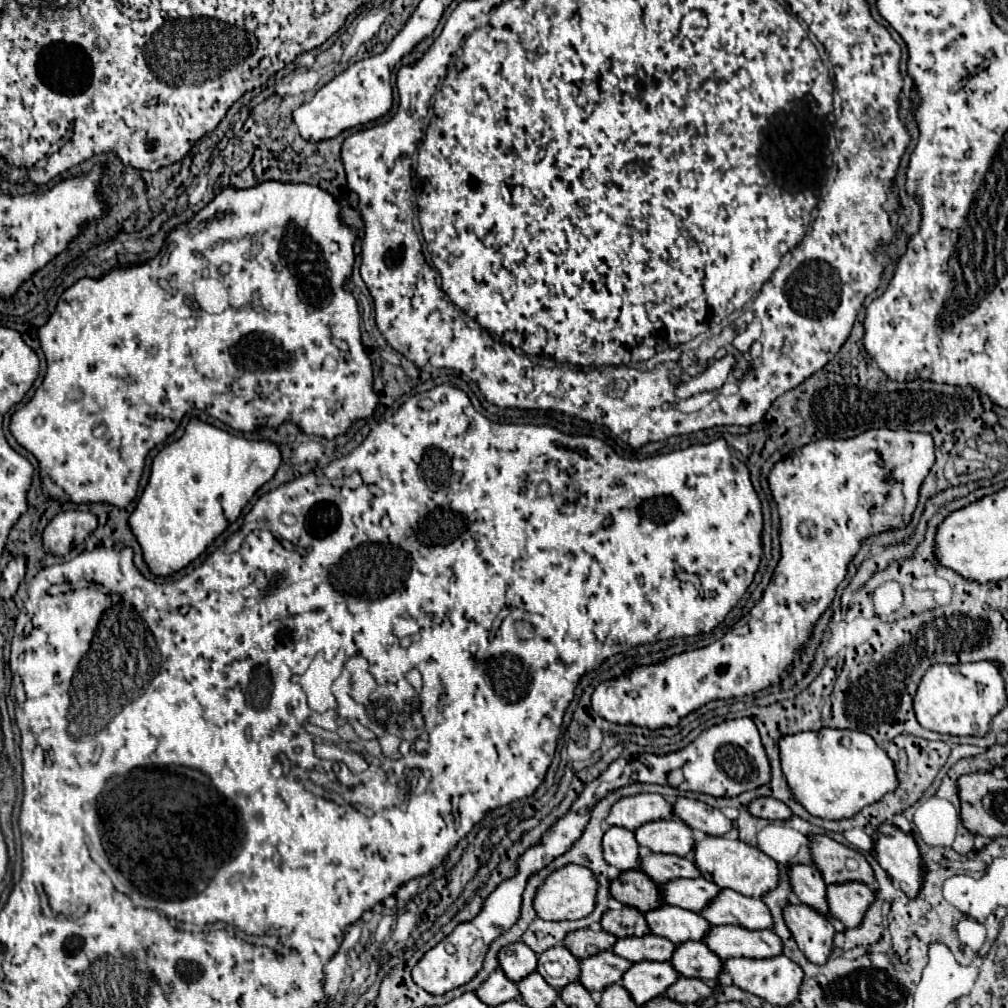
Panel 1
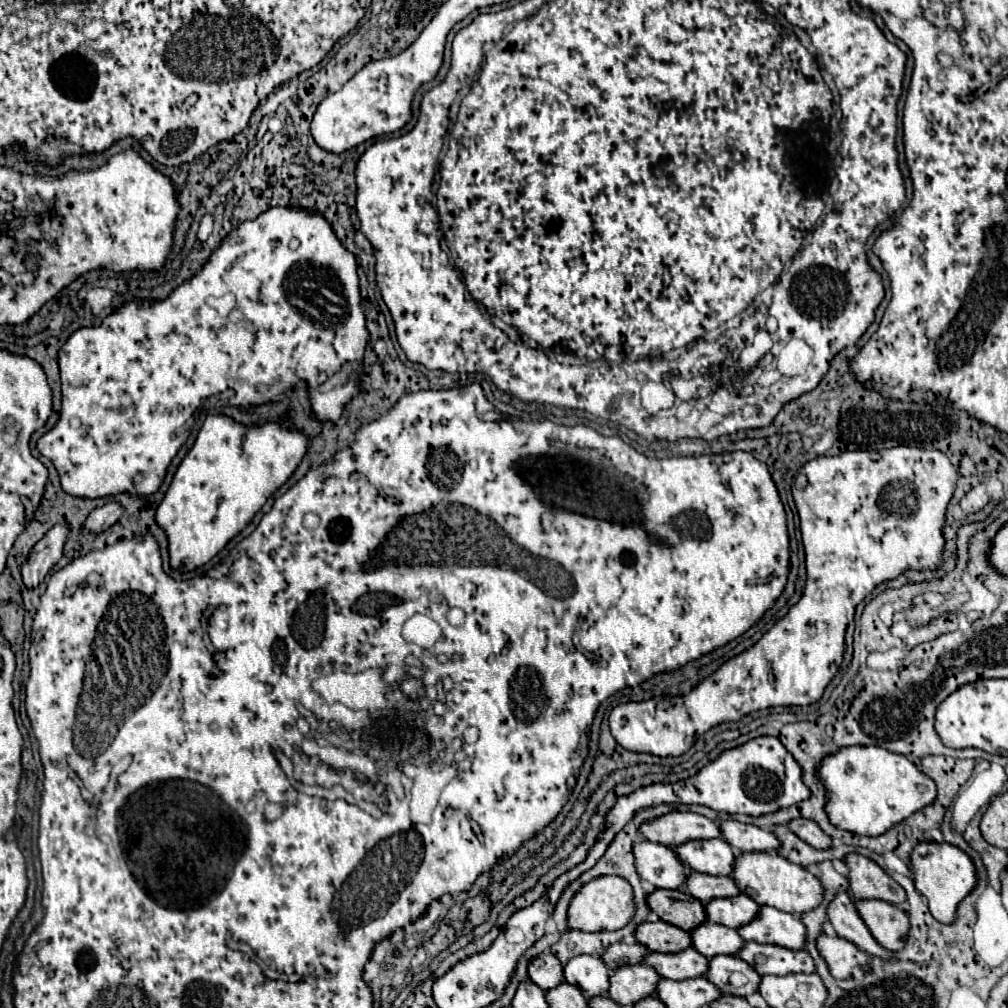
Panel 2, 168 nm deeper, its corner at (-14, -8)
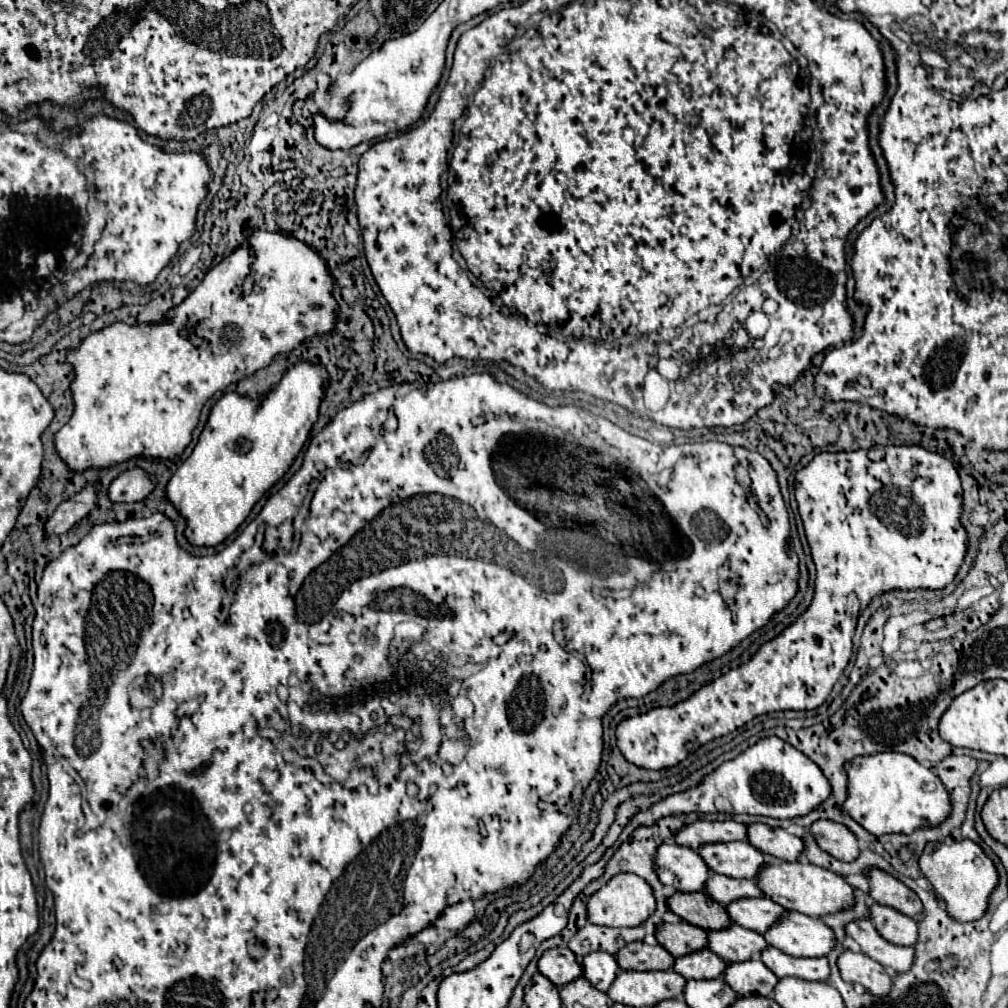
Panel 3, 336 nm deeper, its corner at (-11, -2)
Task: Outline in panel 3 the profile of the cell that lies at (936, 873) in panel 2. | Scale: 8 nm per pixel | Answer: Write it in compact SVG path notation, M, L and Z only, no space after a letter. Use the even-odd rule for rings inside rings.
M963 839L963 841L955 841L953 845L945 845L945 843L927 843L921 859L919 859L919 867L921 867L921 873L931 881L931 885L935 887L935 893L939 899L945 901L947 905L947 913L951 917L955 917L957 921L977 921L985 915L987 911L987 905L989 905L989 895L993 893L993 889L997 887L999 883L999 873L997 873L997 867L995 863L985 855L985 851L975 843L975 841L969 841L969 839Z

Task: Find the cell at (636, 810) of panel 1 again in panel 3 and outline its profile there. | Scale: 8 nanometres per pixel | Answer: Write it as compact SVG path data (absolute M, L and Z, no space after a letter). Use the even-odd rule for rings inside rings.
M695 821L687 827L683 827L675 835L675 843L699 849L707 843L729 843L729 841L745 841L747 839L747 827L735 821Z

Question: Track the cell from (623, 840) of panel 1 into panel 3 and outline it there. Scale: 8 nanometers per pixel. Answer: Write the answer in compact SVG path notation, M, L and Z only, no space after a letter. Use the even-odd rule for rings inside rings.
M663 843L657 849L655 869L663 885L675 887L677 891L683 893L703 891L705 881L711 875L711 869L707 867L699 853L695 853L689 847L669 843Z

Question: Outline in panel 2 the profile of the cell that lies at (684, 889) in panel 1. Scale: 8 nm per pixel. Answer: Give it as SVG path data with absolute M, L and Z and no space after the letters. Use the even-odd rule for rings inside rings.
M736 895L736 899L712 899L704 903L706 919L726 927L740 927L756 917L758 903L748 895Z

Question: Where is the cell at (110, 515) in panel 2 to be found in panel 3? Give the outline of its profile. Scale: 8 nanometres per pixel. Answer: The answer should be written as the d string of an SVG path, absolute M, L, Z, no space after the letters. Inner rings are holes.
M133 467L123 471L109 487L109 499L115 503L133 503L133 501L143 501L151 491L155 489L153 479L141 469Z

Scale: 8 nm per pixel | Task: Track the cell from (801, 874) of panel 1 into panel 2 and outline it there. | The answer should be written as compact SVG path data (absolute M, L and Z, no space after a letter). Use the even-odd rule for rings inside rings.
M836 893L836 897L830 901L828 905L828 921L832 923L834 931L852 941L856 947L860 947L862 951L870 953L870 955L878 955L882 959L890 959L892 953L888 953L884 947L880 947L876 943L876 939L872 937L872 933L868 931L868 927L864 925L864 921L860 919L852 899L848 893Z

